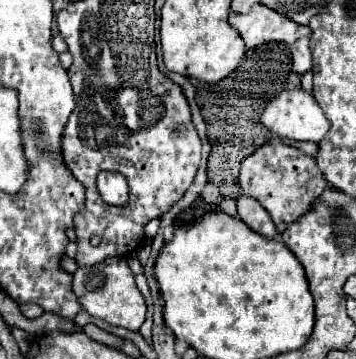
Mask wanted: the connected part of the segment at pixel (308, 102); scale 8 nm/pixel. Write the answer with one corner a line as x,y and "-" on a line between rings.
291,89
277,95
263,111
261,123
275,135
295,141
319,143
329,131
329,121
311,91

